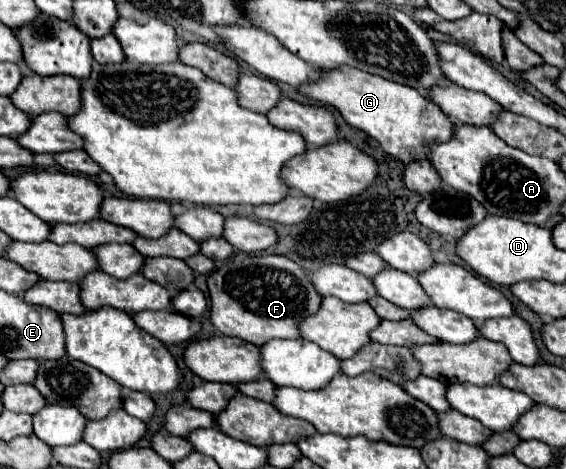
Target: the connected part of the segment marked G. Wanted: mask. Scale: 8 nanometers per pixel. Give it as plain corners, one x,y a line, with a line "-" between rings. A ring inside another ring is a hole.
358,68
322,72
324,74
318,82
308,84
306,88
302,86
300,92
320,100
322,104
338,108
350,126
378,140
386,154
404,164
406,160
424,160
426,152
430,152
430,144
438,144
438,140
450,140
450,130
454,132
454,122
428,96
422,96
410,86
390,82
382,76

